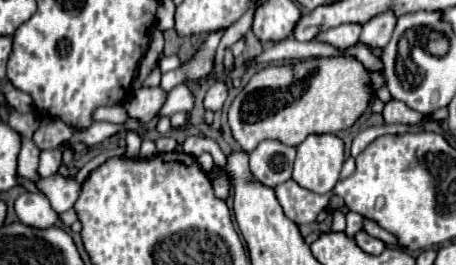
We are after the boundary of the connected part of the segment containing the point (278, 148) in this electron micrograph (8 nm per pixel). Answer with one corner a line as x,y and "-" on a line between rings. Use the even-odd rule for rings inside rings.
264,140
254,152
250,152
250,170
256,180
264,180
266,186
278,186
292,178
296,148
278,140

